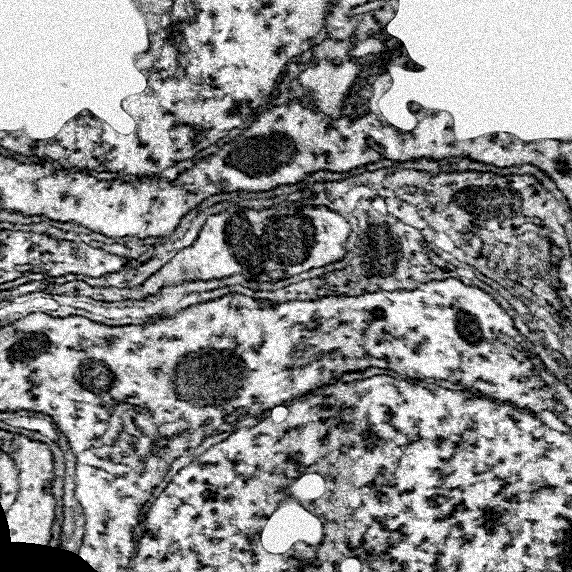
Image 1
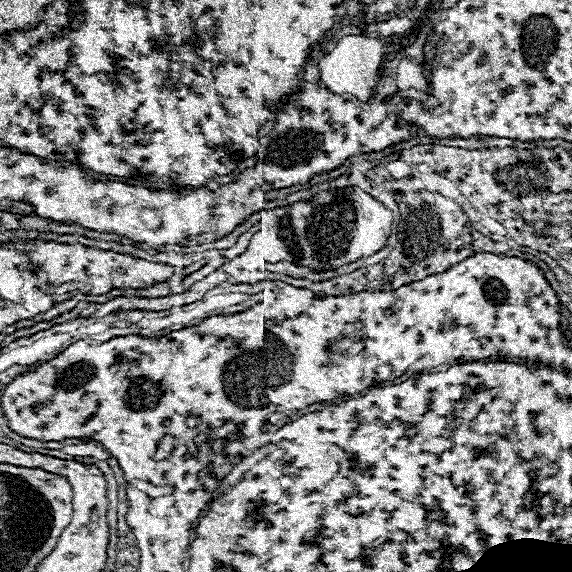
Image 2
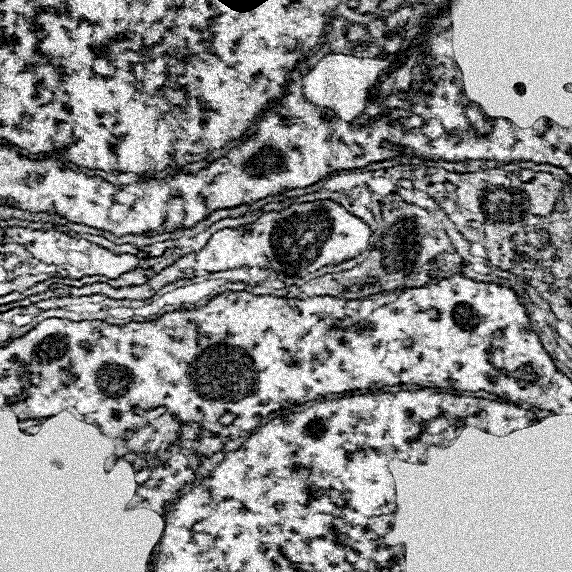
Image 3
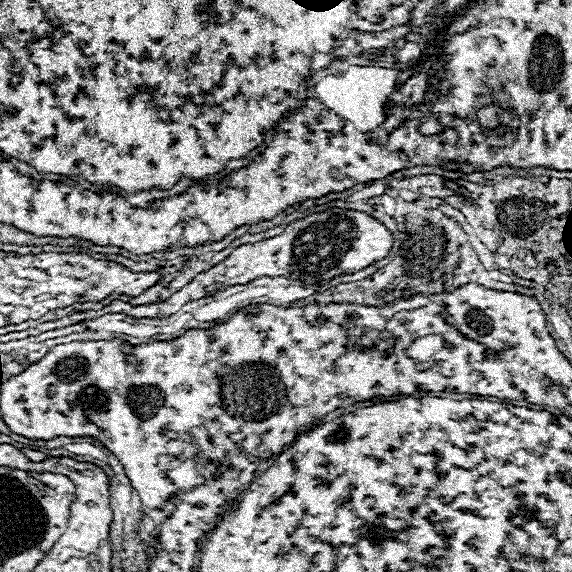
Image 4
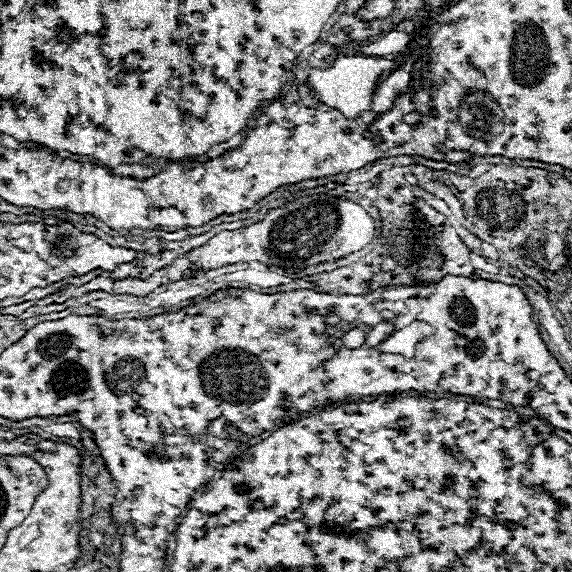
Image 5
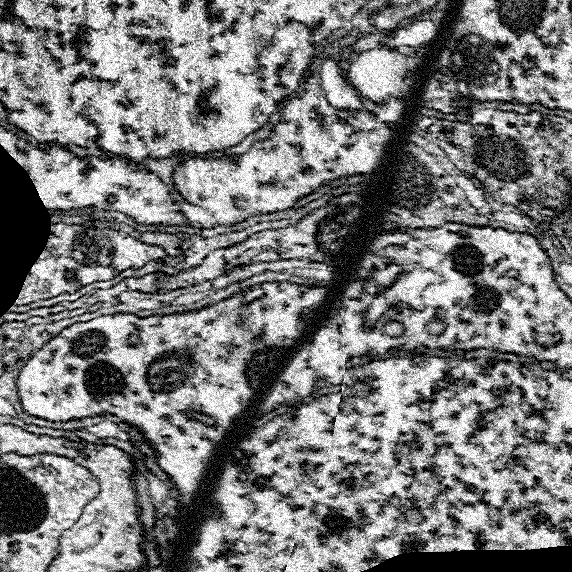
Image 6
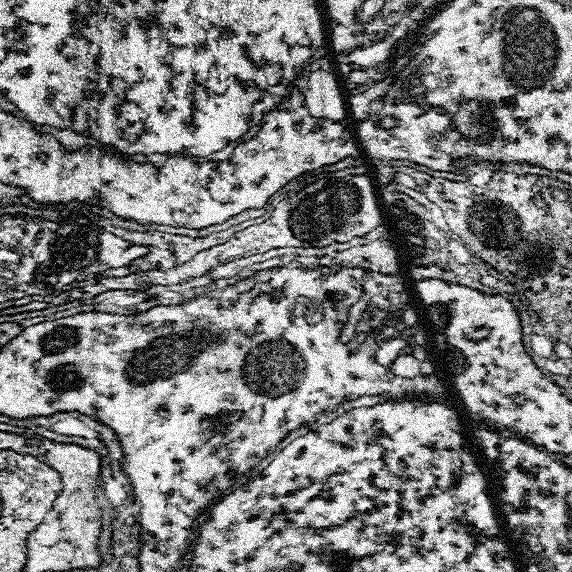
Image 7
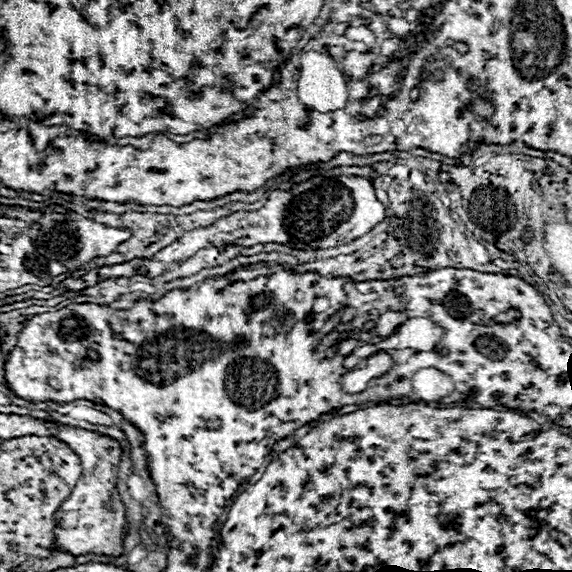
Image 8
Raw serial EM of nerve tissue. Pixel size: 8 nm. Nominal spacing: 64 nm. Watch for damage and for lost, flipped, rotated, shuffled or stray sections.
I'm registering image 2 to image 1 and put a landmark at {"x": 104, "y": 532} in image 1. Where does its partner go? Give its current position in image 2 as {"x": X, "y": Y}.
{"x": 150, "y": 556}

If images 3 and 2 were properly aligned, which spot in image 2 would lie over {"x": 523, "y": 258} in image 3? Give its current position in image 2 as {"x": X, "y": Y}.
{"x": 546, "y": 233}

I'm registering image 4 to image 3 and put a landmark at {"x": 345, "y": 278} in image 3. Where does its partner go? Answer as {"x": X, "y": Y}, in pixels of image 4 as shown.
{"x": 364, "y": 287}

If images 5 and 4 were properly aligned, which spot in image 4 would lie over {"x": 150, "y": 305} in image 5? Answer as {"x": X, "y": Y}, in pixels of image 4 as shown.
{"x": 173, "y": 324}

